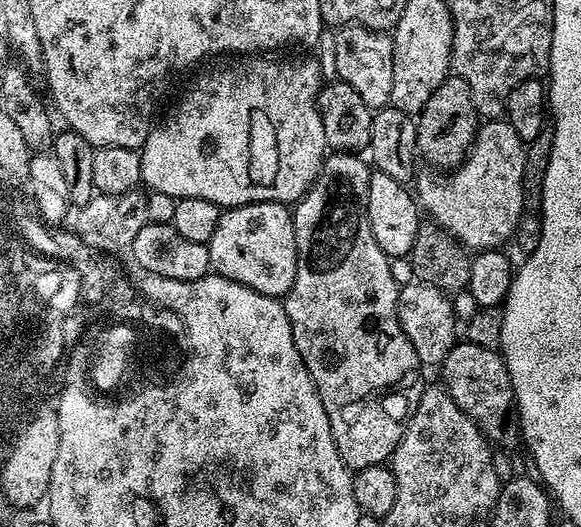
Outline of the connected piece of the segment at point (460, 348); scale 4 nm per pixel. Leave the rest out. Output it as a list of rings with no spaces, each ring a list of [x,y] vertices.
[[[467,341],[455,342],[454,347],[446,356],[442,358],[440,364],[442,370],[441,386],[445,387],[452,401],[456,403],[458,408],[481,429],[483,435],[491,444],[497,445],[499,448],[510,449],[514,442],[519,442],[520,428],[517,418],[512,417],[512,412],[515,410],[514,390],[512,383],[508,377],[506,362],[502,360],[501,354],[493,347],[481,347],[478,344],[469,343]]]

